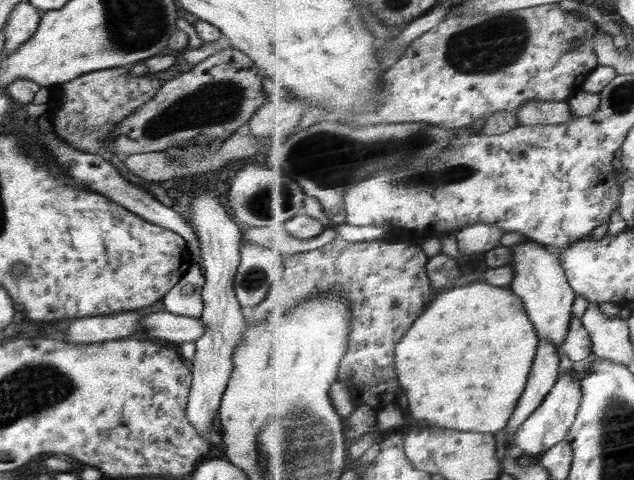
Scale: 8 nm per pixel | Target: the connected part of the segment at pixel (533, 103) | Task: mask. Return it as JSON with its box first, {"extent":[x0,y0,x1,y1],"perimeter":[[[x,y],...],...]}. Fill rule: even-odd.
{"extent":[517,100,575,126],"perimeter":[[[531,100],[517,112],[523,126],[563,124],[575,117],[572,105],[565,101]]]}

